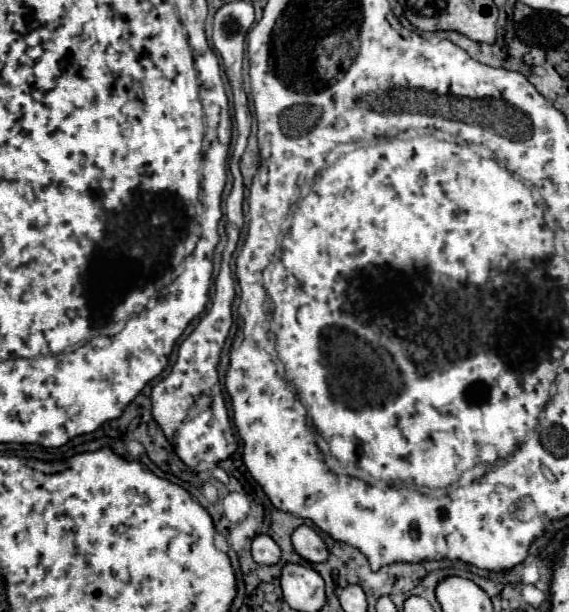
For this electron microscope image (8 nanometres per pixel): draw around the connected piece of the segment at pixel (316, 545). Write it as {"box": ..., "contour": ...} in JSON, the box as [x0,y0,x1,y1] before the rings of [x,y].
{"box":[293,526,329,564],"contour":[[[299,526],[293,536],[293,546],[295,546],[295,552],[311,562],[311,564],[321,564],[321,562],[327,562],[329,558],[329,550],[325,546],[325,542],[319,538],[319,534],[315,530],[311,530],[309,526]]]}

